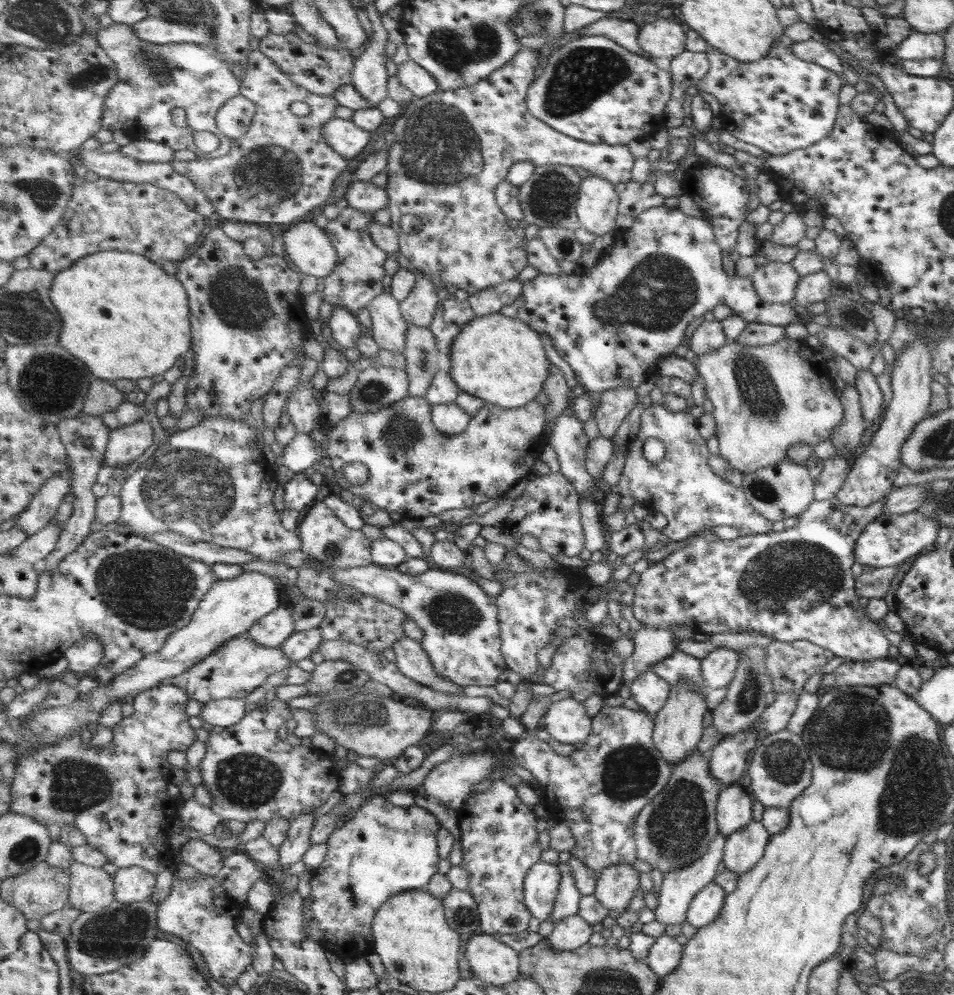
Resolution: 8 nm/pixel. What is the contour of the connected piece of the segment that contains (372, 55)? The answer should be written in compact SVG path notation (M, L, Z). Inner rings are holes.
M374 1L362 9L366 12L371 25L372 41L354 60L352 83L359 92L362 92L373 108L377 108L379 102L388 96L390 77L385 66L385 52L387 52L389 34L381 24L381 16L375 10Z

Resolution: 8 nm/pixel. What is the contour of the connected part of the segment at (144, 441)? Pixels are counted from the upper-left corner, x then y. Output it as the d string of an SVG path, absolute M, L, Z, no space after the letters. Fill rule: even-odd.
M147 421L111 430L105 464L110 468L125 468L153 446L153 428Z

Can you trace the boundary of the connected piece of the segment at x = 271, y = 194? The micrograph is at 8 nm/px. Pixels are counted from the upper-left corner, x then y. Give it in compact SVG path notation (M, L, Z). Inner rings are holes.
M259 50L253 51L249 58L240 94L256 104L256 116L249 131L235 140L230 153L219 158L197 156L194 160L171 163L179 174L208 194L223 220L262 226L272 222L284 228L303 221L309 212L317 213L319 206L329 200L335 180L349 166L345 157L327 142L323 132L323 127L335 118L339 101L295 84ZM297 100L310 107L307 116L291 112L291 104Z

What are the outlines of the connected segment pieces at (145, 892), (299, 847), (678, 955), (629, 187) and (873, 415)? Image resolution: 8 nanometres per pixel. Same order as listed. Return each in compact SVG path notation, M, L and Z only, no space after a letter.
M120 868L113 875L116 900L119 902L143 902L151 899L155 892L155 875L146 868Z
M316 808L306 810L297 818L292 819L286 842L280 846L280 857L277 868L280 866L293 866L303 860L303 854L311 848L311 831L316 825L313 812Z
M663 933L656 938L645 962L659 977L665 978L681 965L684 950L683 944Z
M630 180L616 185L616 190L620 196L620 214L633 219L645 210L665 204L665 197L655 190L654 183L641 184Z
M869 369L858 370L853 385L859 395L861 416L865 422L871 424L878 418L882 403L882 395L875 383L875 377Z

